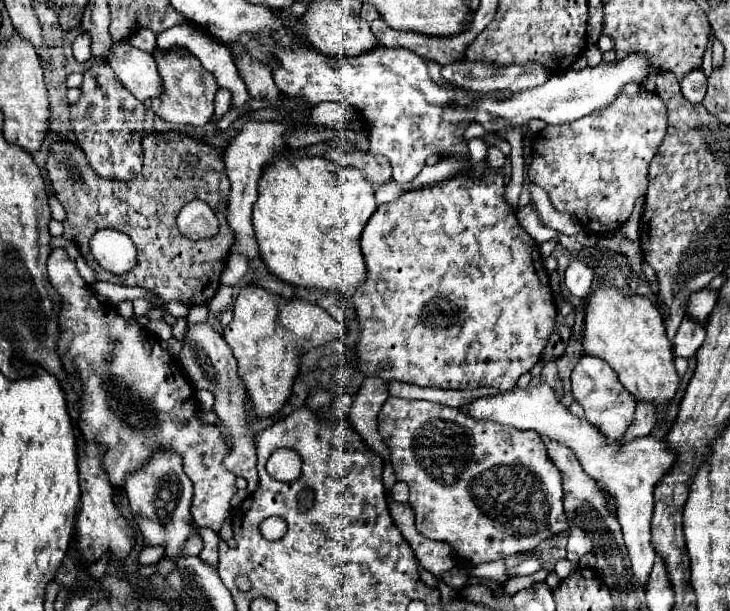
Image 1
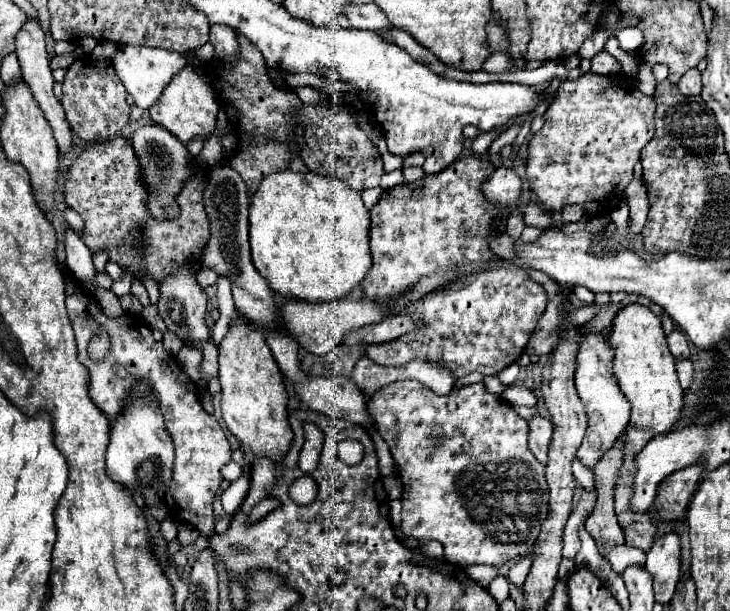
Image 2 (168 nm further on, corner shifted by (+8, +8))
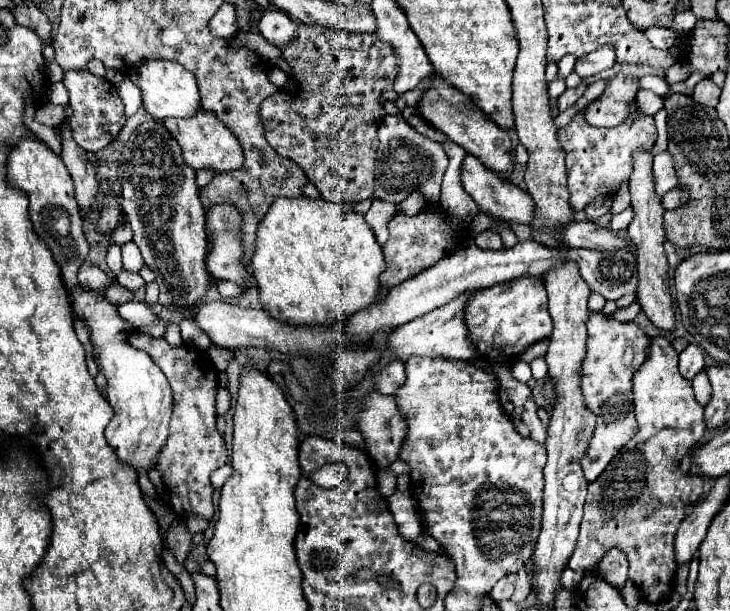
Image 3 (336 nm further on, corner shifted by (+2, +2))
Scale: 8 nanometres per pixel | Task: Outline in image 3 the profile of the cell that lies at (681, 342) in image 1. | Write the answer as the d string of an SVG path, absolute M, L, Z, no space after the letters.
M689 345L681 355L679 355L679 373L683 379L691 381L699 371L705 369L705 357L703 351L697 345Z

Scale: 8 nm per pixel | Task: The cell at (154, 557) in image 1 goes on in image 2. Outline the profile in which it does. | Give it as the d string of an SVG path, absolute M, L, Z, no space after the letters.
M167 517L167 519L161 521L159 531L161 531L161 539L163 539L165 543L169 543L169 541L173 541L173 539L177 537L177 523L175 523L171 517Z

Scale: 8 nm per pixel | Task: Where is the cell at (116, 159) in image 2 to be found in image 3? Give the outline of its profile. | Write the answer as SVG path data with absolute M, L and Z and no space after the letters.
M107 195L103 201L105 201L105 207L101 211L97 227L101 233L107 233L107 231L113 231L123 221L123 213L119 209L119 197Z

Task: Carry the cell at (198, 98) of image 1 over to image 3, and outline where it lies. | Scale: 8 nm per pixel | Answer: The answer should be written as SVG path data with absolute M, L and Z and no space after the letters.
M201 109L199 115L193 115L191 119L165 119L163 123L181 145L183 161L195 171L211 169L215 175L221 175L243 167L243 149L239 141L227 127L223 127L223 123L219 123L219 119L215 119L215 115Z

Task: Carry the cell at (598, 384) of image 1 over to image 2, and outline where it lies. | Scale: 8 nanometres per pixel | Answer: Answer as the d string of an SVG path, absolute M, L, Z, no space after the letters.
M589 333L577 351L577 361L575 361L577 395L581 397L581 403L585 405L585 413L589 419L583 443L577 449L577 457L585 467L593 465L593 461L597 461L597 457L601 457L601 453L605 453L605 449L609 449L609 445L613 445L613 441L629 425L631 405L627 397L621 393L617 379L613 377L611 357L613 355L609 353L609 345L605 345L605 335L601 333Z

